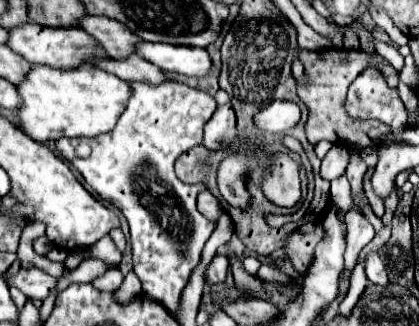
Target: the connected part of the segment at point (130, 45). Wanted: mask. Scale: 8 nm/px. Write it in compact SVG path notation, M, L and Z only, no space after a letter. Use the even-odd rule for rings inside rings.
M84 16L80 20L80 28L84 28L90 36L94 36L104 46L108 56L112 56L114 60L128 58L130 54L136 52L136 44L142 42L140 36L128 32L124 24L106 16Z

